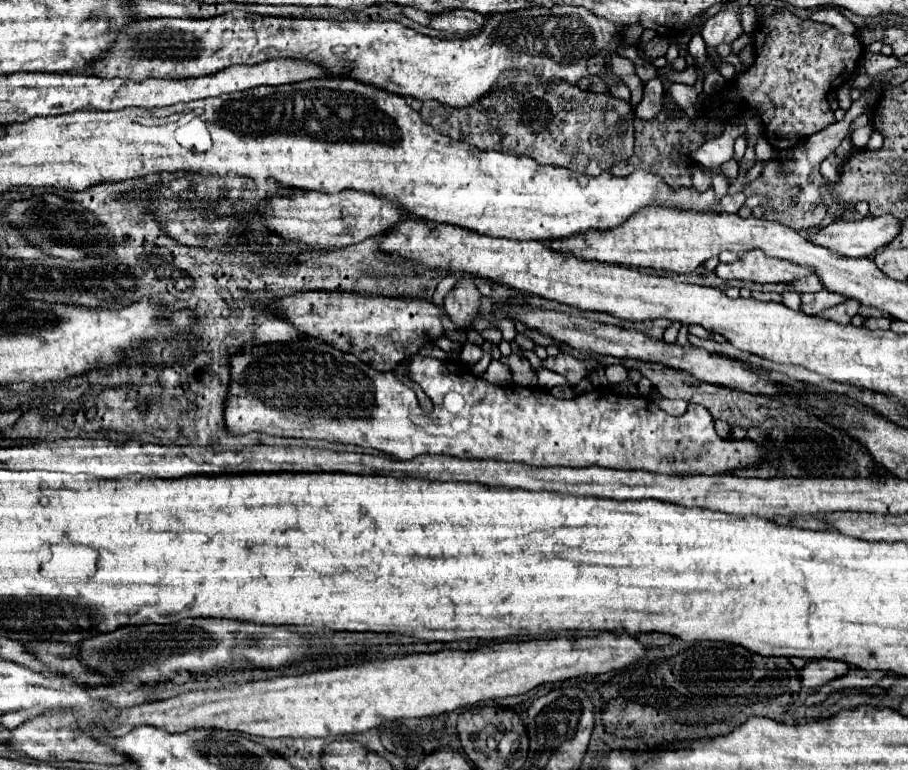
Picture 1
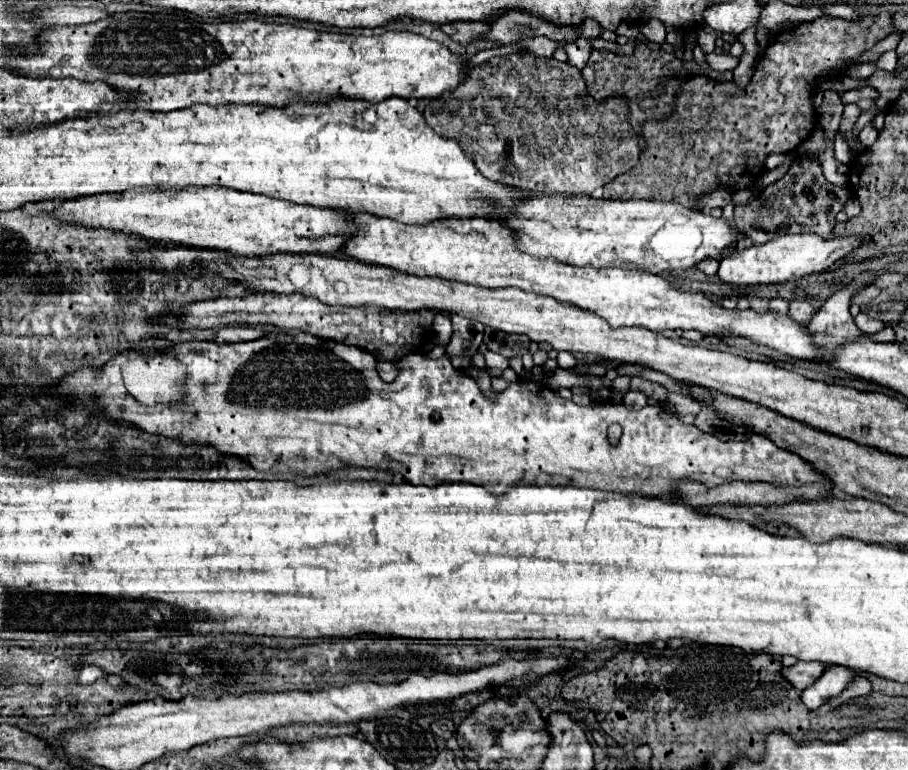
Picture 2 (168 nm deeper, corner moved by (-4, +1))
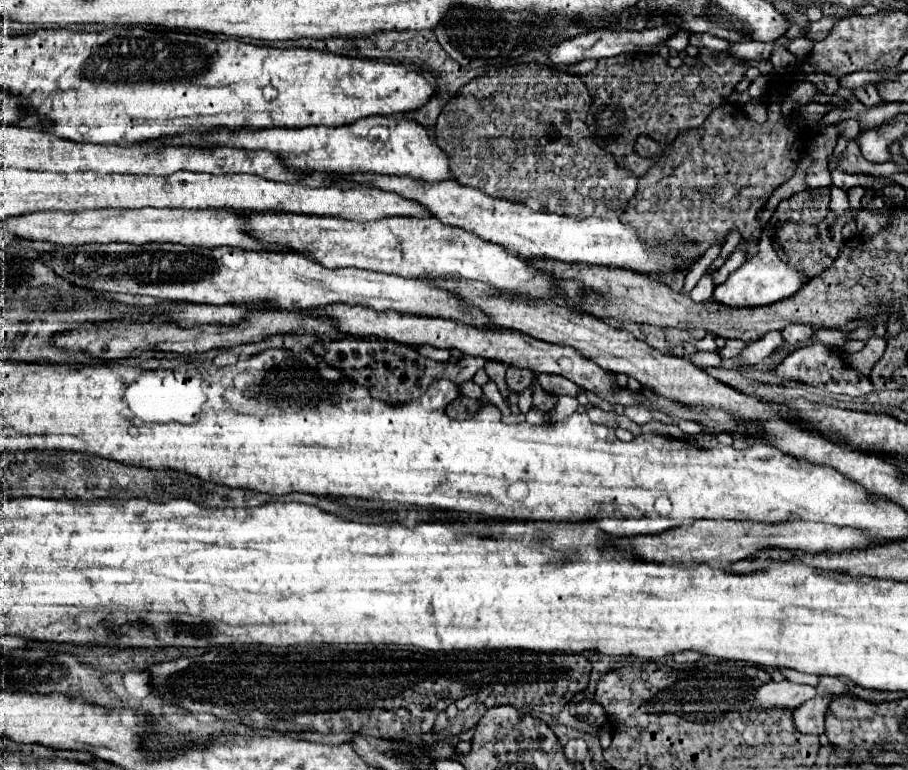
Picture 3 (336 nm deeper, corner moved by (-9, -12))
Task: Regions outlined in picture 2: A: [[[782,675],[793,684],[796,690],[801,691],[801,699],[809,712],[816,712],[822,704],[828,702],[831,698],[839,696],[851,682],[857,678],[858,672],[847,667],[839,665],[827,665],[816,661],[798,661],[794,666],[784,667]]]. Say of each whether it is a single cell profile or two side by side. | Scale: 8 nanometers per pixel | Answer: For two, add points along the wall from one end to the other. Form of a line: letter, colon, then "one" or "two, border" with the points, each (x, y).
A: two, border (827, 665), (823, 672), (808, 687), (801, 691)

